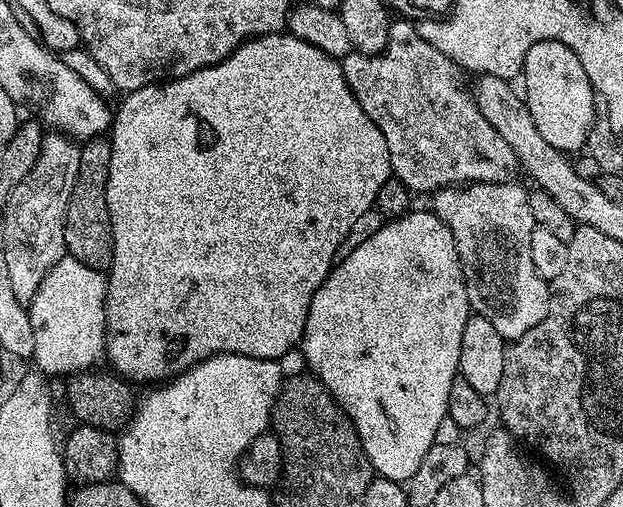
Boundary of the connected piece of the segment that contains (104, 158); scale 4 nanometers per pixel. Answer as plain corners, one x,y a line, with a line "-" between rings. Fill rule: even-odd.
97,136
80,146
78,176
74,180
74,192
70,196
70,204
66,208
64,221
65,251
82,264
101,272
111,267
114,256
112,225
106,204
106,180
111,151
112,143
104,136

